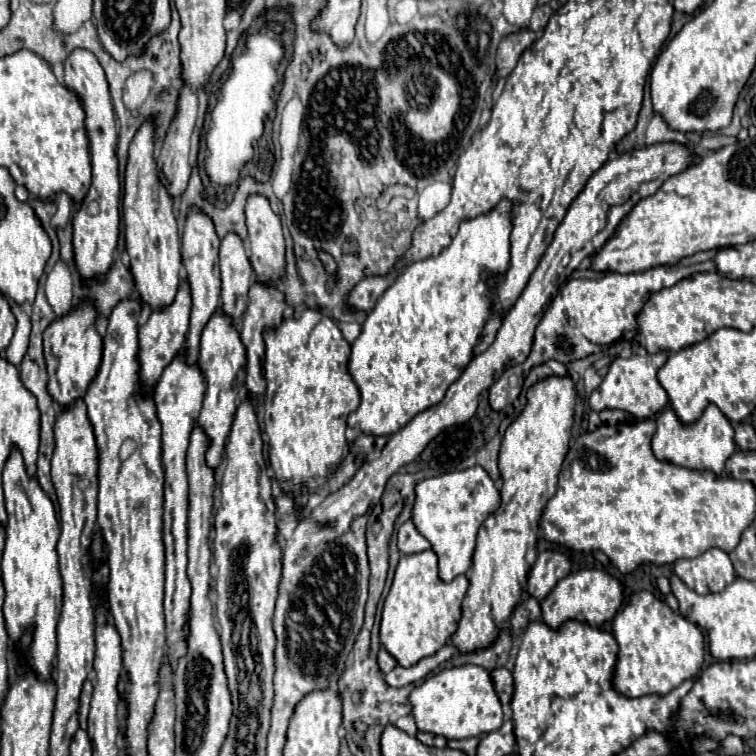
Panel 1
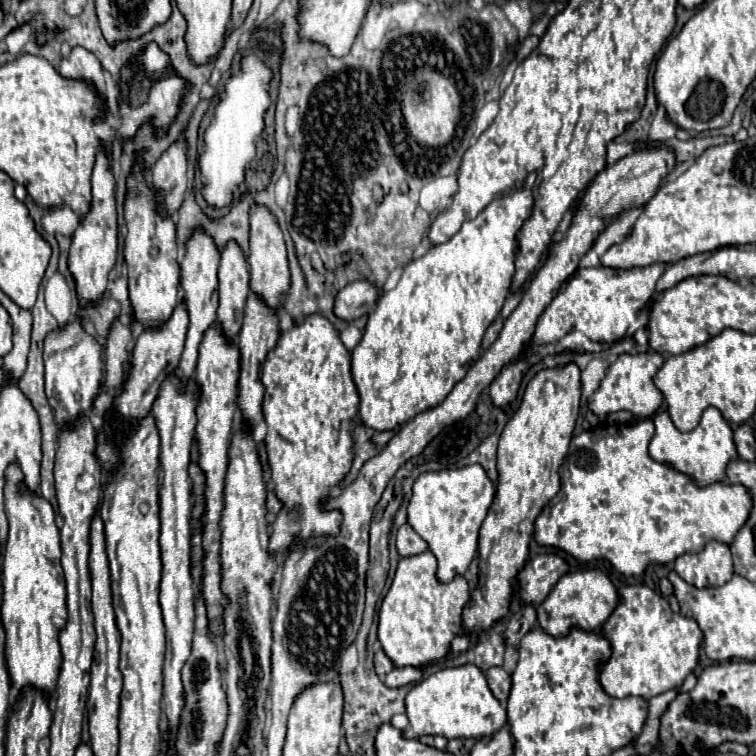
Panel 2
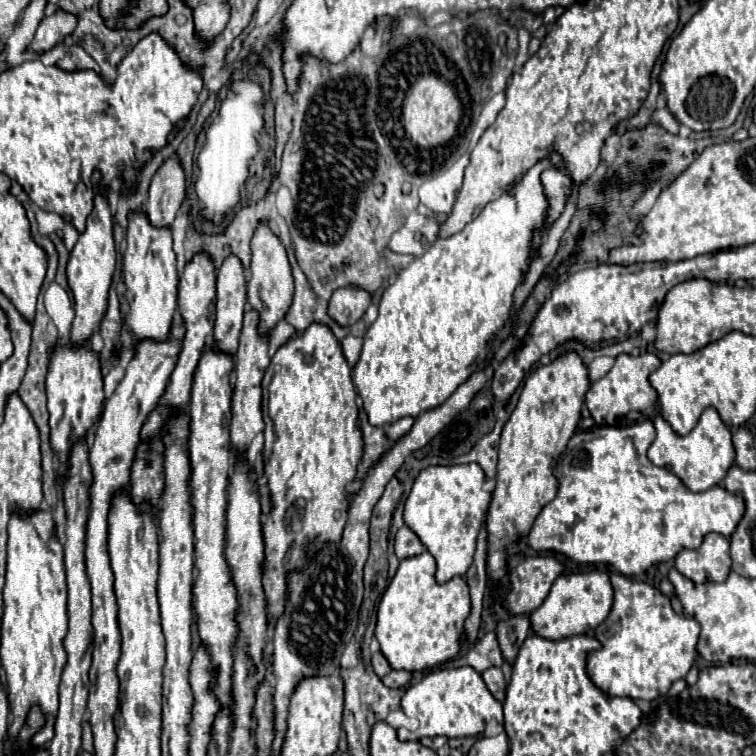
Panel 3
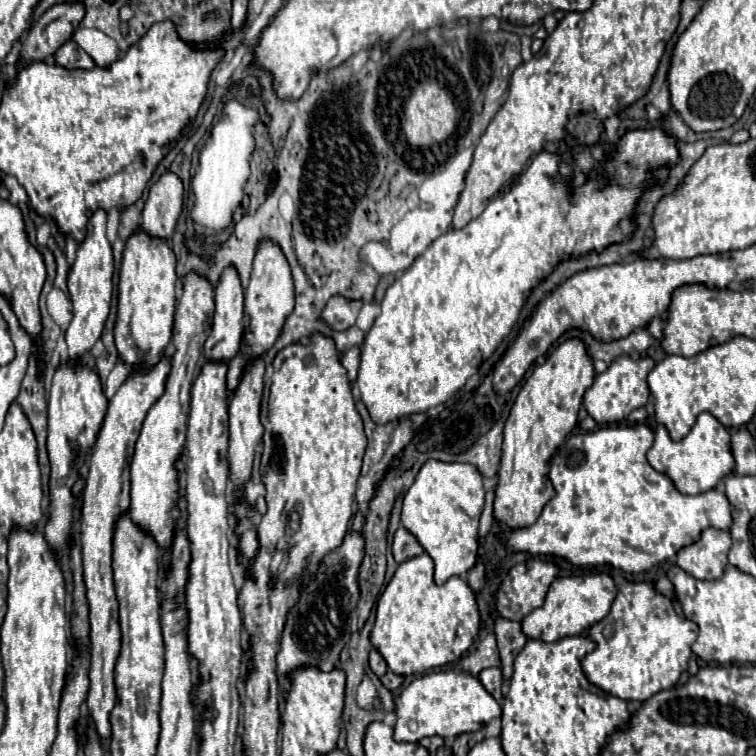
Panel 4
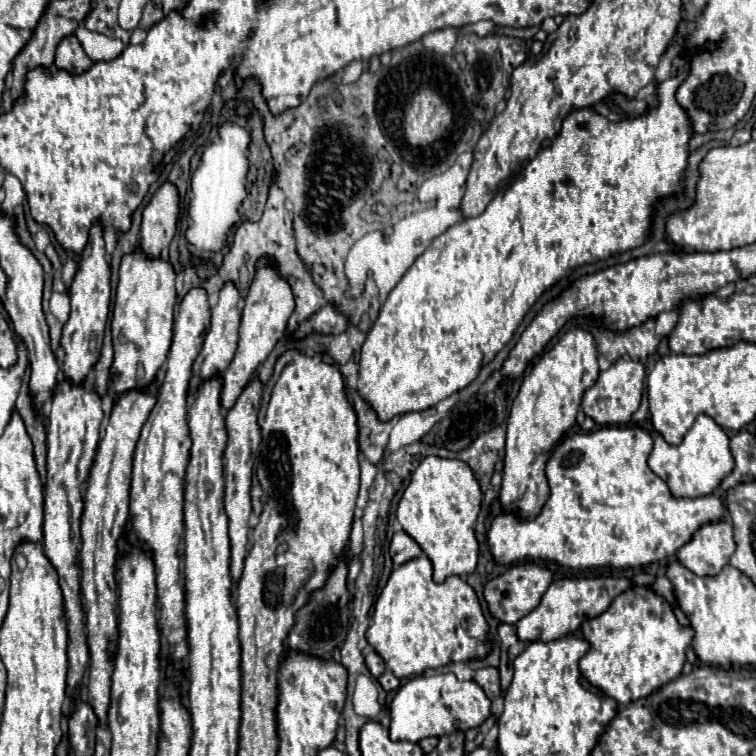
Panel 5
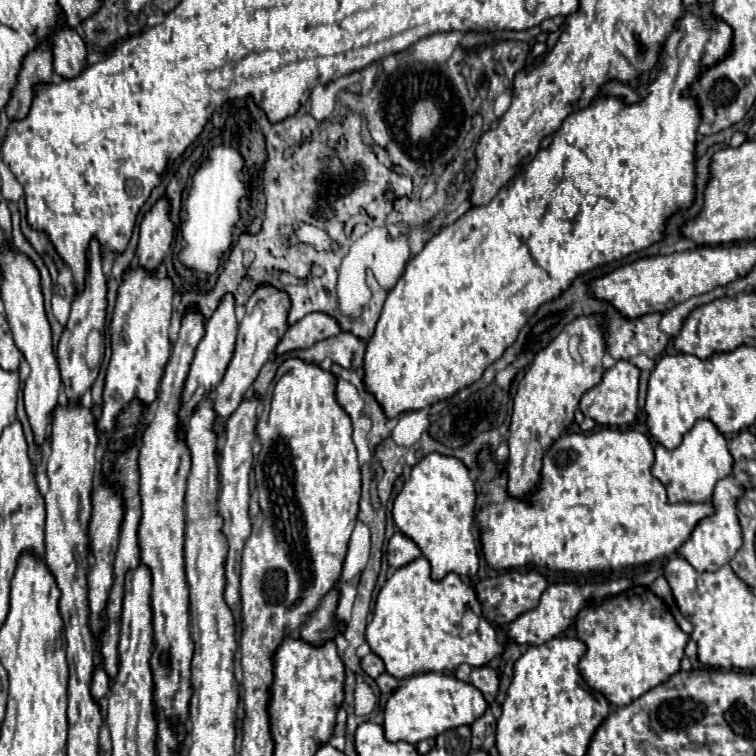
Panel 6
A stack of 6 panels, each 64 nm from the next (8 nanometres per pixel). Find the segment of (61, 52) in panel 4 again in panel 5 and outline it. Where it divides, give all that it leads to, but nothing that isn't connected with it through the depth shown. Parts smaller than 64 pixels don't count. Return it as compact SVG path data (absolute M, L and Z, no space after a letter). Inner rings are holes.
M74 34L66 36L66 38L58 44L54 64L56 64L58 70L66 70L66 72L72 72L72 74L86 72L86 70L92 66L92 62L90 62L90 58L86 56L80 40L78 40Z

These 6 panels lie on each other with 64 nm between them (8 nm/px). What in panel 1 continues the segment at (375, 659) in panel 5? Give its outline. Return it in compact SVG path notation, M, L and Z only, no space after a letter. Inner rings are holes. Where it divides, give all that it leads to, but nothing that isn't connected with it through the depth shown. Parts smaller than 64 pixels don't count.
M380 648L380 652L378 652L378 666L380 666L382 674L388 674L396 666L396 660L384 648Z

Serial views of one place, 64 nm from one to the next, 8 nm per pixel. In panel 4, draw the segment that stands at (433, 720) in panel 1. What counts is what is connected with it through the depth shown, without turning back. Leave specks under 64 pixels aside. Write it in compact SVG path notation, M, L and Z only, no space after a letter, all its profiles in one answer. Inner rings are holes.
M430 672L420 678L414 678L402 692L396 702L396 742L418 742L424 736L442 736L454 738L464 732L476 732L492 718L502 714L498 702L486 692L476 676L456 674L456 672ZM410 722L416 722L418 728L410 730Z

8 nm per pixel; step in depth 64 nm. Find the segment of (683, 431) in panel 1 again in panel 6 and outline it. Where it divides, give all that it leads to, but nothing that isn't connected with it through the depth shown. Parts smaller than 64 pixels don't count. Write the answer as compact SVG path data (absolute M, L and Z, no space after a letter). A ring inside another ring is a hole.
M698 420L694 428L684 436L682 444L674 450L666 450L664 446L656 446L656 460L652 466L652 474L664 484L668 492L668 502L708 502L712 498L714 486L720 478L732 472L732 460L726 438L718 432L718 428L710 420Z

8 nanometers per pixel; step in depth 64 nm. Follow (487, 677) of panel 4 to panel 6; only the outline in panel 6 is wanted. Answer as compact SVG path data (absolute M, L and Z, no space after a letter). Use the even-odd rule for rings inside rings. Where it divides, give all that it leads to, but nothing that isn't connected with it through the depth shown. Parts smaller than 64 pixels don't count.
M490 666L474 668L470 678L468 678L468 684L476 686L482 692L484 700L488 704L492 704L494 698L496 698L496 692L498 692L498 672L494 668L490 668Z

